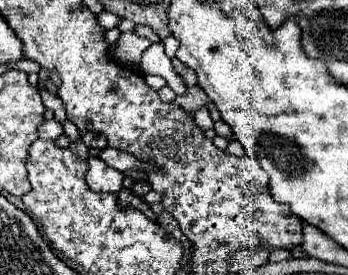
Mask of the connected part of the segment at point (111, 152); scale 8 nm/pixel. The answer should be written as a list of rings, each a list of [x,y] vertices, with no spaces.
[[[105,148],[97,154],[97,158],[101,158],[107,166],[125,172],[125,170],[141,170],[143,166],[139,166],[139,162],[135,162],[135,156],[127,156],[125,152],[119,152],[115,148]]]

